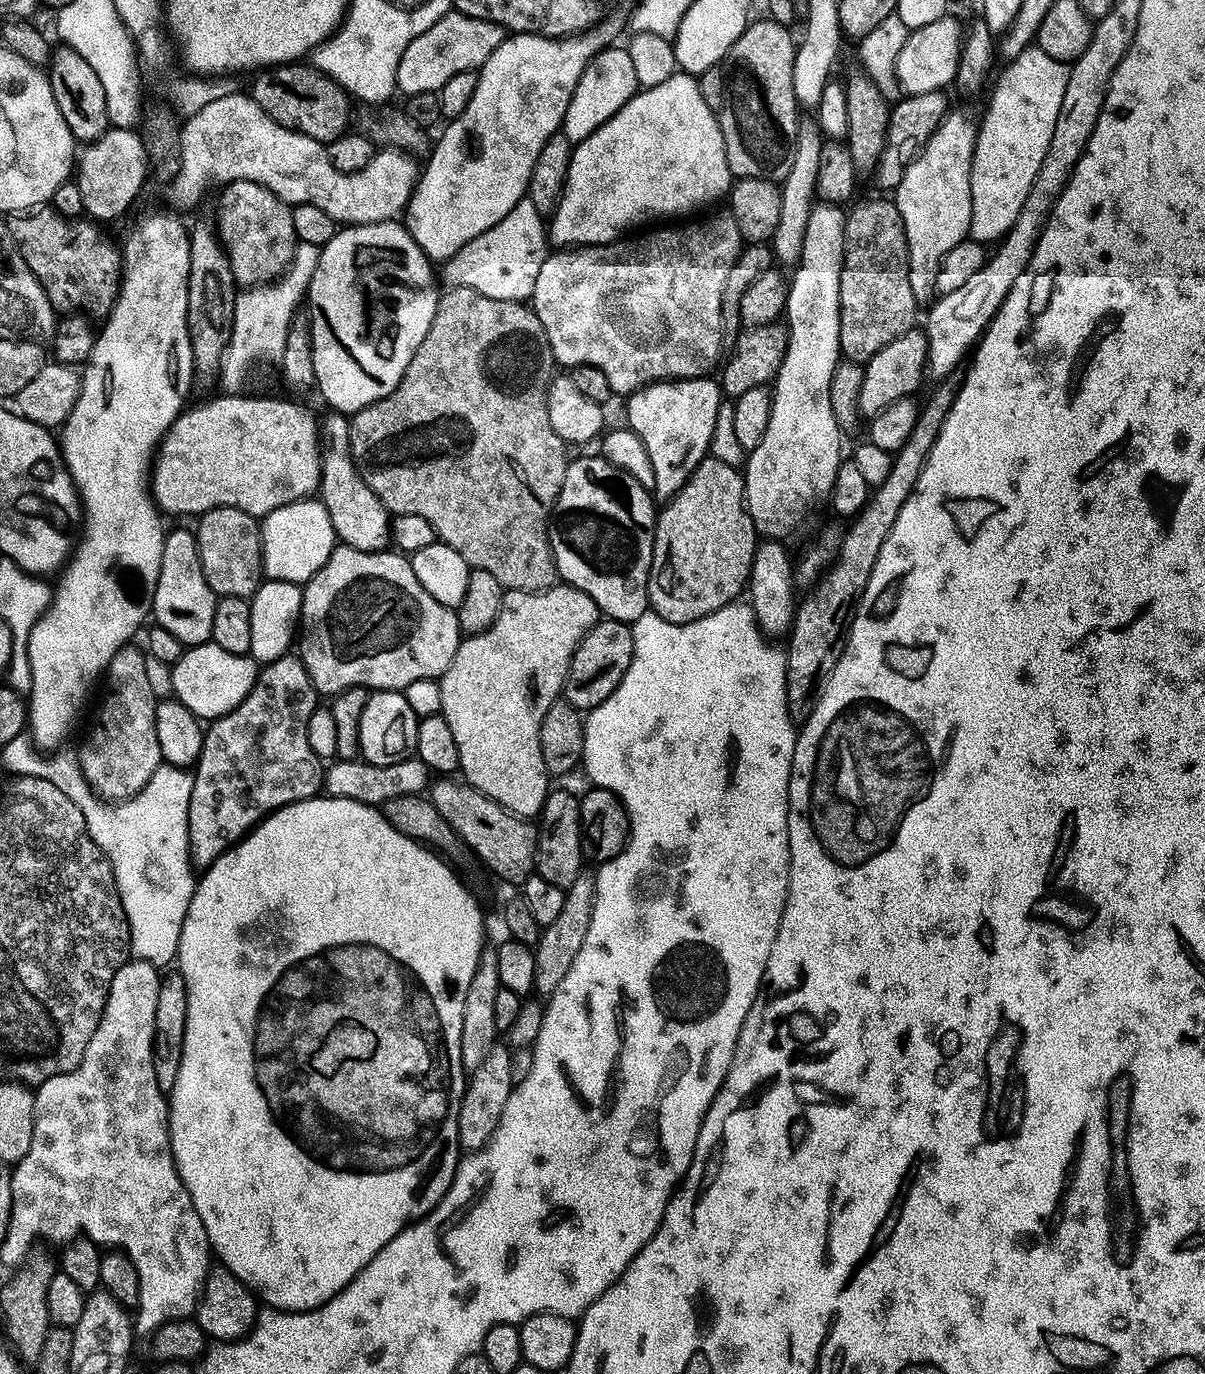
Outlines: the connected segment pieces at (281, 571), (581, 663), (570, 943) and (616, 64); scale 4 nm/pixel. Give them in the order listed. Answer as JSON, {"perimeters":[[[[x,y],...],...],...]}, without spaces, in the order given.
{"perimeters":[[[[316,498],[287,504],[263,517],[260,537],[263,575],[268,580],[281,580],[299,586],[324,565],[338,543],[326,506]]],[[[602,618],[584,636],[576,647],[568,667],[567,678],[562,693],[572,707],[589,712],[606,700],[620,685],[626,670],[633,660],[633,634],[631,625],[620,620]]],[[[581,874],[574,886],[566,889],[562,910],[554,922],[550,922],[541,931],[540,940],[534,945],[536,965],[534,966],[535,991],[541,997],[548,998],[558,986],[562,986],[562,978],[570,974],[570,966],[574,966],[574,958],[578,958],[578,950],[582,950],[582,942],[586,942],[586,930],[590,930],[590,918],[596,901],[596,882],[591,875]]],[[[616,47],[603,48],[586,66],[582,78],[578,78],[578,86],[574,86],[562,129],[573,146],[590,138],[595,128],[600,128],[610,117],[618,114],[620,107],[639,91],[640,85],[627,47]]]]}

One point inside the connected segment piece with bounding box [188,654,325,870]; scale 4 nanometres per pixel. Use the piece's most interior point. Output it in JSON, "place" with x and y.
{"place":[256,759]}

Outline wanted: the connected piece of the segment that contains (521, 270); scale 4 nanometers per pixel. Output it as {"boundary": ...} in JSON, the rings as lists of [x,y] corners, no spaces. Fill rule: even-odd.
{"boundary":[[[527,198],[518,202],[518,206],[514,206],[514,210],[510,210],[510,214],[506,214],[506,218],[502,218],[502,222],[498,222],[494,226],[490,226],[490,230],[486,230],[482,234],[478,234],[478,238],[474,238],[470,242],[466,242],[462,246],[462,250],[458,250],[458,254],[454,254],[448,260],[443,261],[444,276],[442,272],[442,280],[448,288],[469,288],[470,290],[478,290],[478,294],[486,294],[486,298],[502,298],[503,300],[519,300],[527,301],[531,297],[534,290],[534,282],[538,282],[538,270],[542,270],[542,262],[550,255],[550,236],[546,231],[545,217],[540,215],[538,206],[534,206],[534,202]]]}

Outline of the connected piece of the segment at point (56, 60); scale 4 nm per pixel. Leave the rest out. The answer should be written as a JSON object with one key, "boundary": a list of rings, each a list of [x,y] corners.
{"boundary":[[[69,44],[53,47],[52,56],[46,65],[46,75],[54,90],[54,102],[58,102],[58,110],[62,110],[62,118],[66,118],[66,126],[70,126],[70,134],[77,142],[91,142],[102,138],[109,130],[106,114],[106,94],[102,91],[102,82],[98,74]]]}

